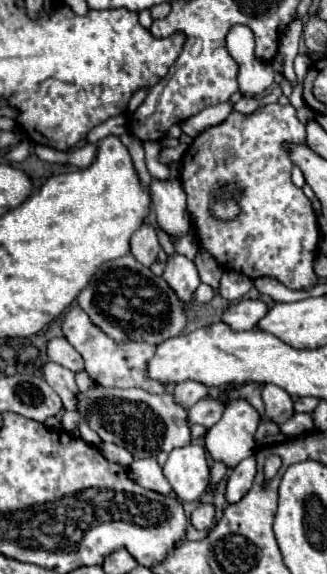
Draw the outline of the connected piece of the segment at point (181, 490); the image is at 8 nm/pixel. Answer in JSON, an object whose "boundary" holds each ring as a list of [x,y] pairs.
{"boundary":[[[192,443],[172,449],[164,465],[164,475],[180,501],[196,501],[210,481],[206,449]]]}

